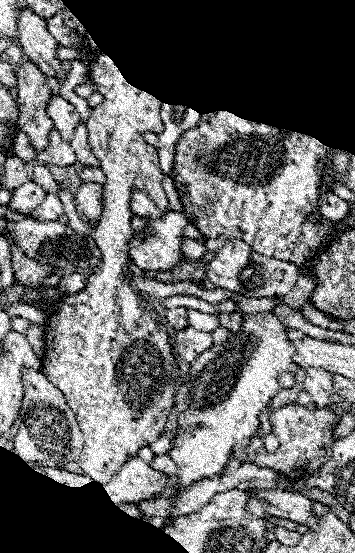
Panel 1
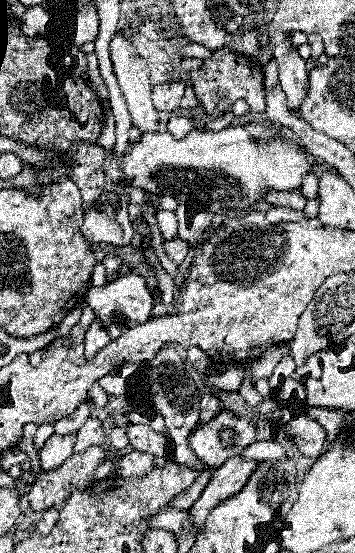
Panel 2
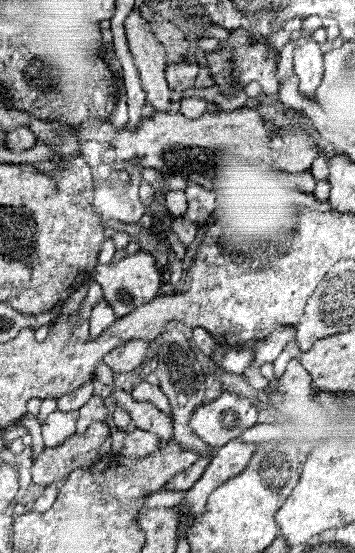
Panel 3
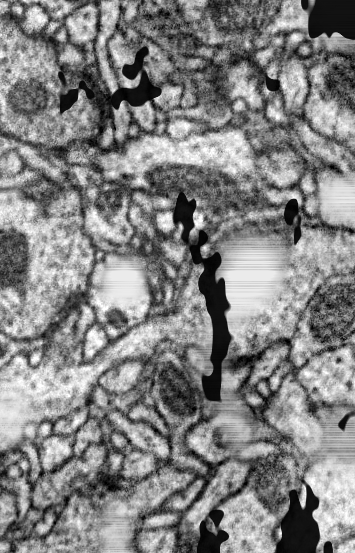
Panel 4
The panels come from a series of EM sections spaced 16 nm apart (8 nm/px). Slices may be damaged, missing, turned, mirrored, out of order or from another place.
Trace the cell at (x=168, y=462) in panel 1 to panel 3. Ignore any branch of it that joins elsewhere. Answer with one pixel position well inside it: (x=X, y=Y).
(x=319, y=170)

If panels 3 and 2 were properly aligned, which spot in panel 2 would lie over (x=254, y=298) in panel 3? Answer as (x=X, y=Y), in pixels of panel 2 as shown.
(x=247, y=315)

